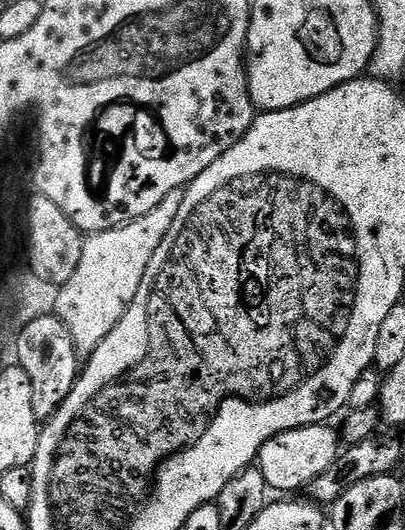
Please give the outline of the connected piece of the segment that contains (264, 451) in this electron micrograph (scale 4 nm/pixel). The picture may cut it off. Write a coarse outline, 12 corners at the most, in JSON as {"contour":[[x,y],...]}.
{"contour":[[328,423],[274,435],[255,464],[263,484],[298,489],[337,464]]}

